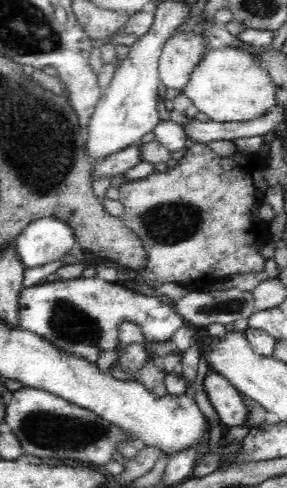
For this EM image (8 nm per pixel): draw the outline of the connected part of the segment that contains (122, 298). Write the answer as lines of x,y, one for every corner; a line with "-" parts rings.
78,277
59,281
43,281
31,287
23,287
18,298
18,318
21,328
37,333
52,341
58,348
66,352
78,352
78,357
84,356
84,344
96,344
96,348
102,350
119,350
118,324
124,320
131,320
141,326
144,340
148,344
170,340
174,332
184,322
174,309
174,302
166,304
160,300
160,296
146,296
129,290
119,282
104,281
99,277

